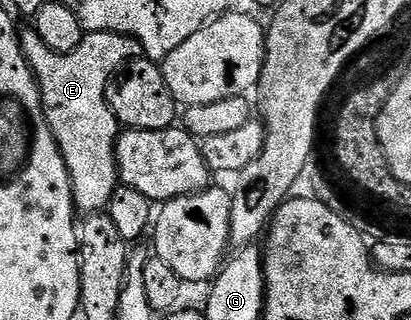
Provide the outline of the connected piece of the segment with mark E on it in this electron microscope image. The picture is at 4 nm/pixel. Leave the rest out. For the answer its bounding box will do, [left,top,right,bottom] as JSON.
[21,29,139,213]

